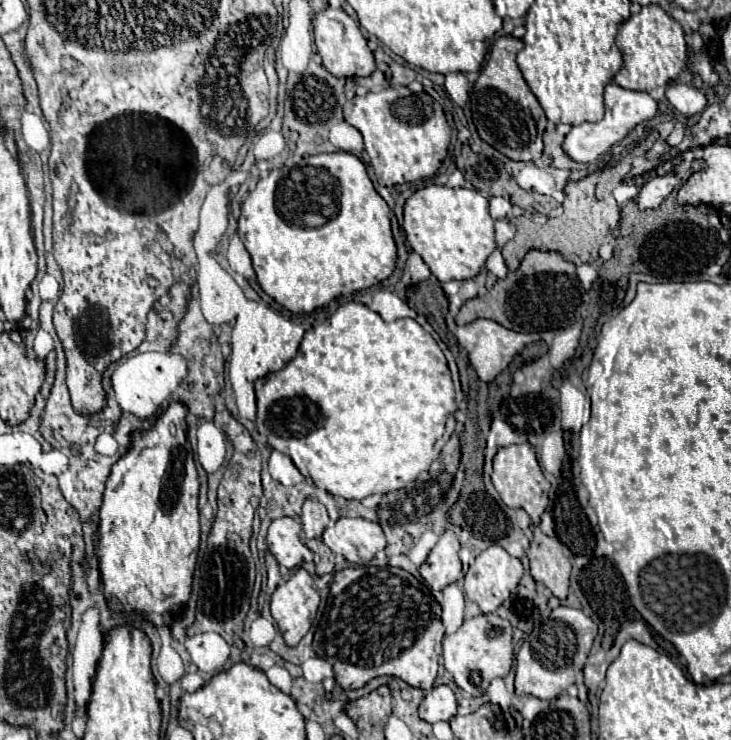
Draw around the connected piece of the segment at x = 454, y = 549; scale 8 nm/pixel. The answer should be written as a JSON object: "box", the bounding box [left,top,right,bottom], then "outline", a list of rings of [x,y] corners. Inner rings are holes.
{"box":[420,531,462,591],"outline":[[[446,531],[420,567],[420,575],[431,590],[441,591],[446,585],[462,577],[462,563],[458,551],[458,537],[454,535],[454,531]]]}

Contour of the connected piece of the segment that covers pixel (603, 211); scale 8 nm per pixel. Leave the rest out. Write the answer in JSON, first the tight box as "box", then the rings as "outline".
{"box":[502,149,638,271],"outline":[[[638,149],[628,153],[616,167],[606,167],[602,171],[596,171],[596,173],[592,173],[590,177],[586,177],[582,181],[570,181],[564,187],[564,193],[566,193],[566,199],[562,203],[564,205],[564,213],[554,217],[554,219],[548,219],[544,225],[536,225],[536,223],[532,223],[526,217],[518,217],[514,221],[516,235],[502,247],[502,255],[506,259],[508,271],[516,271],[520,261],[524,259],[524,255],[530,249],[558,251],[562,257],[566,257],[574,265],[594,263],[598,259],[598,247],[602,243],[606,243],[608,235],[612,233],[612,227],[618,225],[618,219],[620,219],[618,203],[616,203],[616,199],[612,195],[612,189],[630,171],[632,159],[634,159],[636,153],[638,153]]]}

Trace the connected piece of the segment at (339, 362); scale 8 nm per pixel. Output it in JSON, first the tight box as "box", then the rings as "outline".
{"box":[256,303,461,499],"outline":[[[344,303],[338,307],[338,311],[322,325],[310,329],[304,333],[304,339],[300,343],[298,355],[278,373],[268,373],[266,377],[260,377],[256,381],[256,403],[258,403],[258,417],[256,427],[258,431],[268,439],[268,445],[274,447],[280,453],[286,453],[298,471],[304,477],[310,477],[316,487],[324,487],[332,495],[340,495],[344,499],[364,499],[372,493],[388,493],[404,487],[406,483],[414,481],[420,473],[428,471],[430,463],[435,461],[455,431],[456,420],[453,416],[461,401],[456,399],[452,375],[446,357],[438,343],[432,339],[428,331],[424,331],[414,319],[396,319],[392,323],[384,321],[378,313],[368,309],[362,303]]]}

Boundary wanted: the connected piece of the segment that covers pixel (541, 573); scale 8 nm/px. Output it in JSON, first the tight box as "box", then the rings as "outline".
{"box":[528,529,570,599],"outline":[[[534,529],[534,539],[528,549],[530,573],[536,583],[548,587],[558,599],[566,599],[570,583],[570,561],[548,535]]]}

